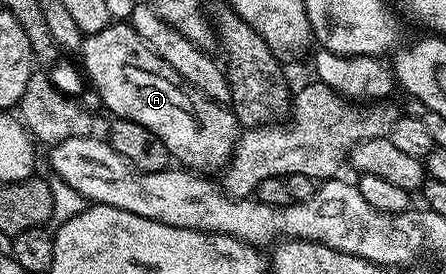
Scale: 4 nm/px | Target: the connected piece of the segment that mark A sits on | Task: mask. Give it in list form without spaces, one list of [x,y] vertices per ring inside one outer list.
[[[113,21],[81,41],[79,63],[110,116],[151,129],[178,164],[197,173],[220,172],[233,156],[239,124],[228,106],[211,101],[177,78],[175,69],[135,33],[128,22]]]

